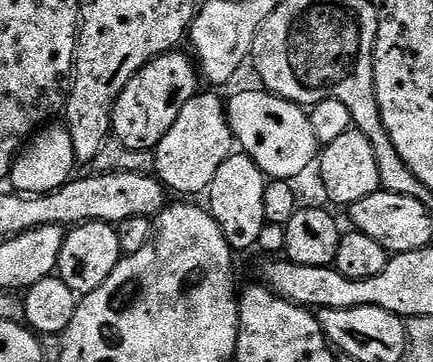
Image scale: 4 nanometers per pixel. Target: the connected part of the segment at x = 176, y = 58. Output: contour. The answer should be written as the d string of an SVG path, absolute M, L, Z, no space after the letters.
M180 53L158 55L128 81L126 88L122 88L112 109L112 134L126 148L155 151L162 136L166 136L174 120L178 120L178 112L182 112L201 89L202 82L193 59L187 53Z

